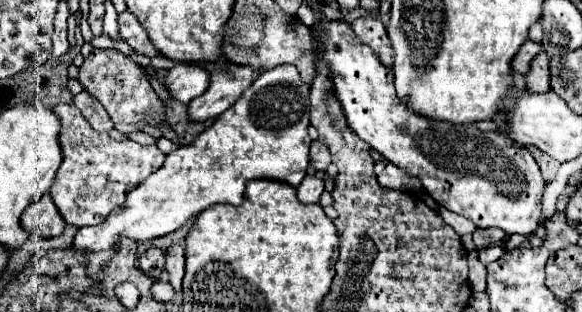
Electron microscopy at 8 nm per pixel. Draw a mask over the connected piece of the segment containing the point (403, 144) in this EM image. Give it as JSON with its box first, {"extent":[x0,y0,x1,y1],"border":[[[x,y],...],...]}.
{"extent":[314,19,546,235],"border":[[[344,19],[318,21],[314,27],[318,31],[318,39],[322,45],[322,61],[330,67],[332,89],[342,105],[348,127],[366,141],[372,149],[382,153],[390,163],[408,169],[410,175],[420,177],[424,189],[434,197],[442,207],[464,215],[476,223],[476,227],[498,227],[508,235],[520,233],[528,235],[540,227],[542,219],[542,193],[546,189],[546,181],[542,171],[530,153],[528,147],[512,141],[504,133],[484,133],[476,125],[474,127],[450,127],[450,123],[426,123],[426,119],[418,119],[418,115],[410,115],[402,99],[398,99],[394,91],[394,75],[390,69],[378,63],[378,57],[370,47],[358,41],[350,23]]]}

